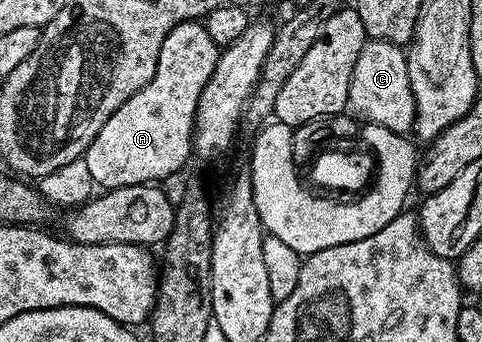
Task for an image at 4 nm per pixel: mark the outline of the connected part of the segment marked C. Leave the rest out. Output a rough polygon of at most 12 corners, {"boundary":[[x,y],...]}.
{"boundary":[[368,39],[348,107],[402,136],[416,102],[401,44]]}

